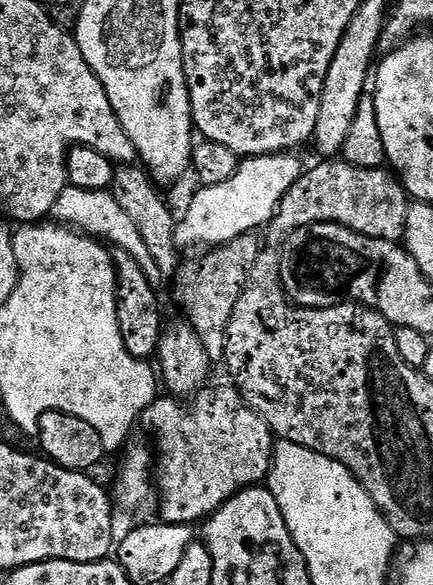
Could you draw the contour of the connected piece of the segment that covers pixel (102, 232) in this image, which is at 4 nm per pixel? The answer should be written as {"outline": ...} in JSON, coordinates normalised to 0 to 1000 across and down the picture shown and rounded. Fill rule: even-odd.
{"outline":[[[150,320],[134,345],[120,354],[118,368],[136,381],[169,393],[182,393],[192,402],[215,405],[266,427],[291,427],[291,434],[300,434],[300,441],[309,441],[309,448],[319,448],[319,455],[328,455],[337,475],[353,489],[372,484],[370,463],[356,455],[356,441],[346,441],[346,426],[337,422],[337,414],[328,414],[328,400],[319,400],[319,386],[309,386],[309,379],[291,366],[291,359],[282,359],[282,352],[273,352],[256,326]]]}

